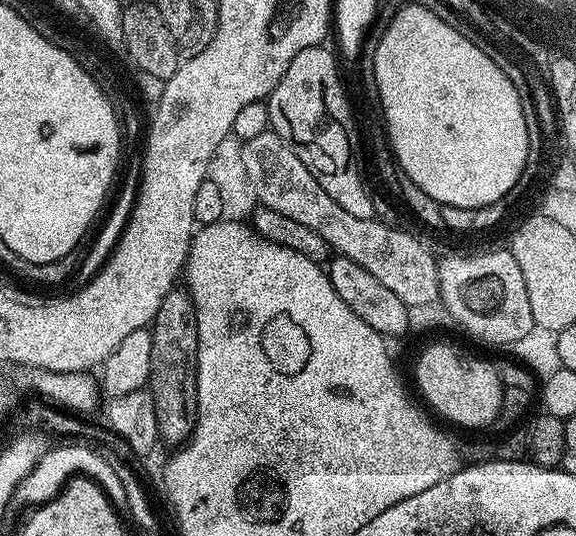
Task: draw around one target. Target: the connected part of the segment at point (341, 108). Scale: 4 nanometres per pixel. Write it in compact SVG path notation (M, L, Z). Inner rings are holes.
M316 45L299 51L291 59L291 67L283 71L283 79L269 92L269 123L272 132L293 146L295 155L303 159L307 171L355 219L374 219L373 197L369 185L357 180L357 171L350 156L350 138L345 101L342 101L343 77L337 74L338 58L325 47Z

